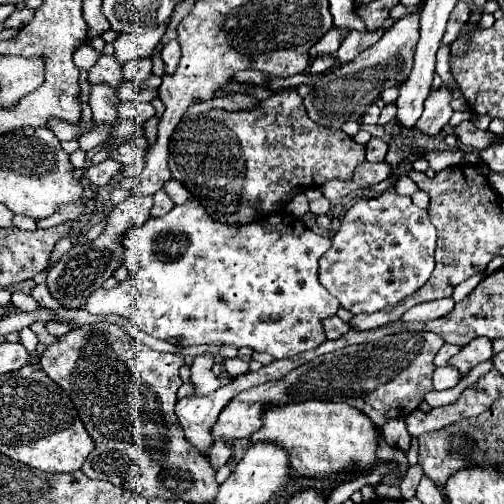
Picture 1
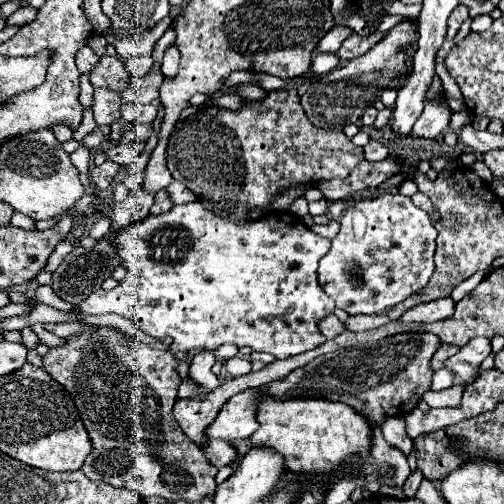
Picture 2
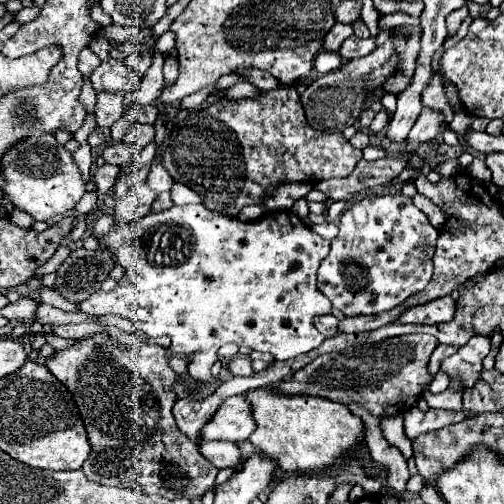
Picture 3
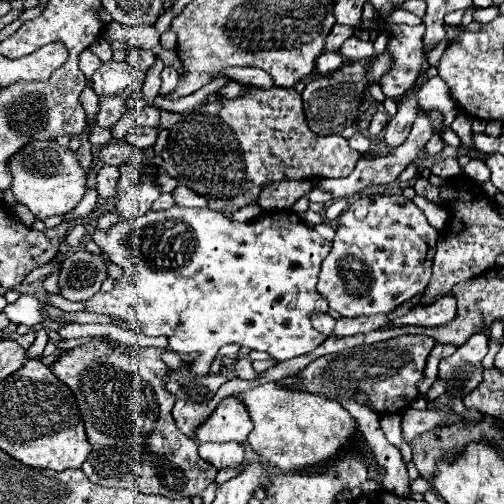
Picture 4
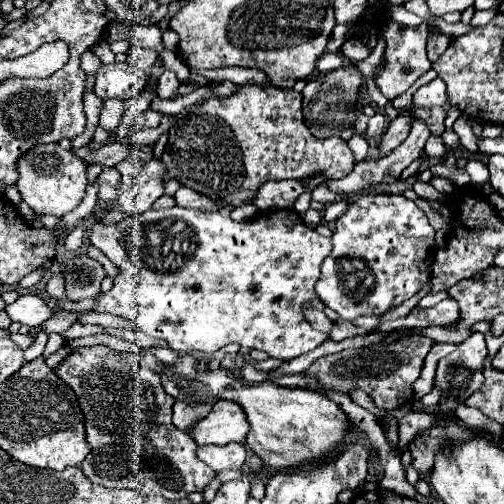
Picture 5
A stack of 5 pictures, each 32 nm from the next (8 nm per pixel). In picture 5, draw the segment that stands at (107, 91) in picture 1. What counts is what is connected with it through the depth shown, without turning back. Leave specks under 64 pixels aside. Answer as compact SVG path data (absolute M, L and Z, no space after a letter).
M110 98L110 100L104 100L104 106L102 106L102 112L100 112L100 126L108 132L114 134L116 126L120 124L122 116L124 116L124 100L116 100L116 98Z

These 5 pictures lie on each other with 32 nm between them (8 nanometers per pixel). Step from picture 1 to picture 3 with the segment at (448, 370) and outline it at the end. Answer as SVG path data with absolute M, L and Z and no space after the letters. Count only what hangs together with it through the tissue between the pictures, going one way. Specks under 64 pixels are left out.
M438 370L438 374L434 376L434 380L432 380L432 384L430 384L430 392L444 392L446 388L450 386L450 376L448 376L448 372L442 372L442 370Z

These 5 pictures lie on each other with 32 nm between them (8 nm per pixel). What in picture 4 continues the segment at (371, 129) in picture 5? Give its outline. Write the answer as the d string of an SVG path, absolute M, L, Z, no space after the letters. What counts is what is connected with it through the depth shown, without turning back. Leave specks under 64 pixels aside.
M376 112L376 114L372 116L370 126L368 126L368 134L370 134L370 136L378 136L378 134L386 128L388 120L390 120L390 118L388 118L384 112Z

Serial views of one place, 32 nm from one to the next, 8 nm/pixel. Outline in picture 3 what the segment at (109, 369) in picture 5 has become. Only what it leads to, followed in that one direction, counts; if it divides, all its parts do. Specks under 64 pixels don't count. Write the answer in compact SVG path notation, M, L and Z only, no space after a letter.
M98 332L76 340L76 344L72 344L70 348L54 350L46 360L46 368L68 388L70 394L76 394L74 402L80 410L88 440L92 444L92 452L82 466L82 472L90 480L106 486L132 488L142 494L160 494L170 500L196 500L216 486L214 478L218 474L218 468L200 454L196 442L188 440L188 436L180 432L172 416L172 406L176 402L176 392L172 390L172 386L178 382L178 374L172 370L170 356L164 348L150 348L148 344L124 346L108 332Z

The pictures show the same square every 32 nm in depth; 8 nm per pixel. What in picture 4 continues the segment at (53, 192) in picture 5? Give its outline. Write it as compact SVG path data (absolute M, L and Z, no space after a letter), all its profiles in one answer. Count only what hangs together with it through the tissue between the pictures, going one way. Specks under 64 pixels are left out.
M50 138L28 142L8 160L8 168L12 174L8 190L14 194L18 204L24 204L36 216L36 220L46 220L54 214L68 214L86 192L86 174L80 168L74 152L62 148L56 140Z

